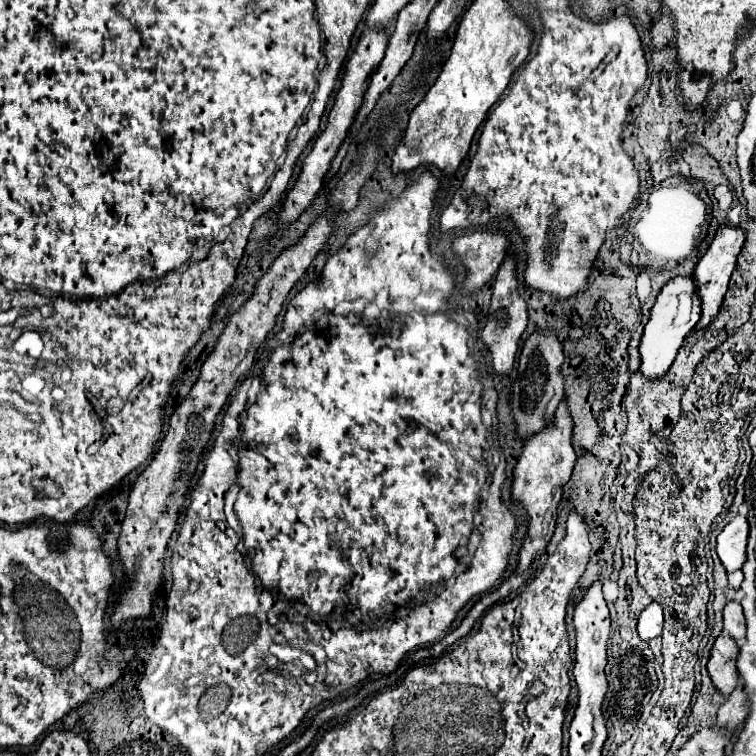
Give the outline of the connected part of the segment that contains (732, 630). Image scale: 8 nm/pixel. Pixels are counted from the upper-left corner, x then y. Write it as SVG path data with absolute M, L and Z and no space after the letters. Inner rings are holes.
M731 601L725 605L725 609L723 609L723 633L733 637L735 641L745 637L745 617L743 617L741 603Z

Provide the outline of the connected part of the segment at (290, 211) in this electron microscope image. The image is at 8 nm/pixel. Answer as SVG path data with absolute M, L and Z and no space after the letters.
M365 29L355 53L351 55L351 59L347 61L347 67L345 67L345 77L341 81L341 89L335 97L335 105L327 117L327 125L325 129L321 131L321 135L315 139L313 143L313 149L311 153L303 159L303 165L301 165L301 173L297 177L297 181L293 183L291 191L287 193L285 201L283 201L283 207L279 211L279 225L289 225L293 223L305 209L307 205L313 201L313 197L319 193L321 189L321 181L323 181L323 175L327 173L327 167L331 163L331 159L337 155L337 149L339 149L339 143L345 139L351 123L353 123L353 117L355 117L355 111L359 109L361 105L361 99L371 83L371 75L377 71L381 59L383 59L383 51L387 49L387 31L385 29Z

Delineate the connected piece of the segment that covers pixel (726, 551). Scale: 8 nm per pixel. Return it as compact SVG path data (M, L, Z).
M737 515L733 521L725 525L725 529L717 535L717 555L727 569L727 573L737 571L747 561L747 535L749 535L749 523L743 515Z

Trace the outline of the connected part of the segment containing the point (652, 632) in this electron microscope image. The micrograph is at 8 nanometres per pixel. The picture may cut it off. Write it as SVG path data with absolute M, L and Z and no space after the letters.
M649 603L637 617L637 633L643 641L649 641L661 635L661 627L663 627L663 611L659 603Z

